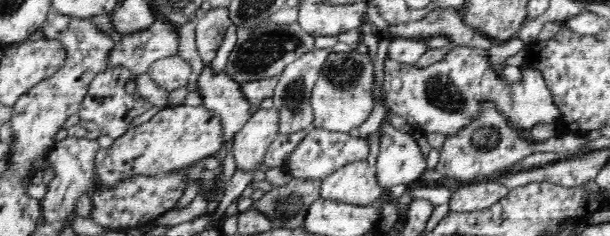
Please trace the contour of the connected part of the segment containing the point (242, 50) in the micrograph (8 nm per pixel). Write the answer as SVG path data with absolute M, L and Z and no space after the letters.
M298 21L291 24L268 24L267 27L237 26L237 42L226 63L225 72L238 84L282 75L284 68L314 49L314 36L306 33Z

